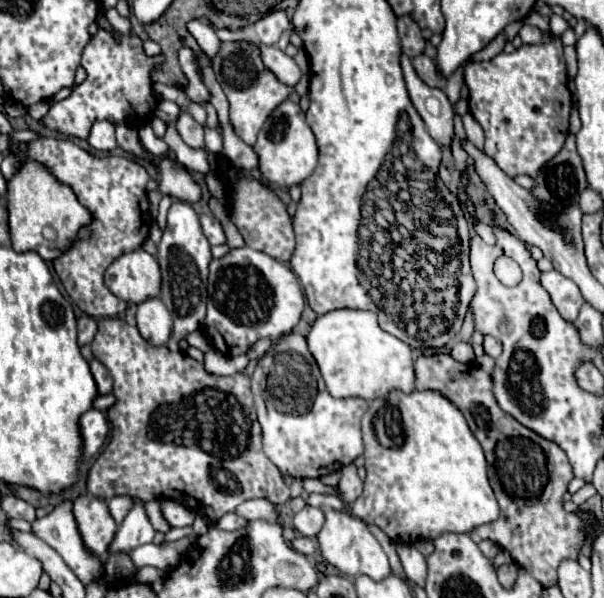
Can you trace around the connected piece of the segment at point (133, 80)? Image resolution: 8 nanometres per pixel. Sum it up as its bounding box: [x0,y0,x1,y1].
[41,29,163,139]

